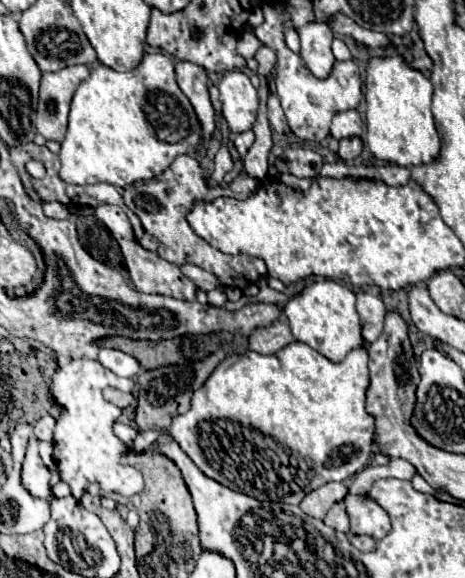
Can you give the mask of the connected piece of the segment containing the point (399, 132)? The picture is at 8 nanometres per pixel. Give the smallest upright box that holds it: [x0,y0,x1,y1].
[365,55,439,167]

